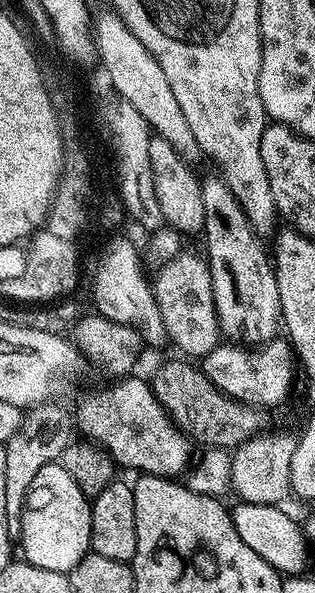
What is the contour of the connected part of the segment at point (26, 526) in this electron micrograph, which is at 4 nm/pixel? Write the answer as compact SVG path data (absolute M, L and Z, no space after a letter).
M50 462L34 474L34 482L30 482L30 490L24 499L24 513L20 519L20 548L24 551L23 559L29 564L38 566L42 570L54 570L65 574L72 571L82 558L87 556L92 547L92 506L89 497L84 495L84 491L66 474L63 464Z

